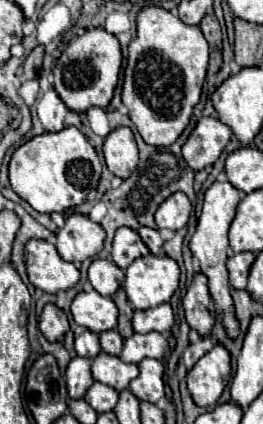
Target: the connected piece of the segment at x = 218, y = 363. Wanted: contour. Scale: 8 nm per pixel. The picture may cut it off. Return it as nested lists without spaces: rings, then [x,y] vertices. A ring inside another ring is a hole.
[[[216,345],[188,373],[188,391],[198,407],[216,405],[230,381],[230,353]]]

